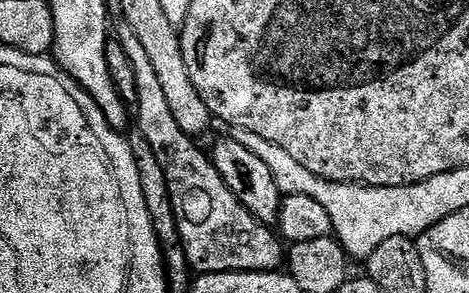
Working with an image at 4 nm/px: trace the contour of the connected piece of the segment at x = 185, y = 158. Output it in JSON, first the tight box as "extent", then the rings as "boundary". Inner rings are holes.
{"extent":[117,23,285,273],"boundary":[[[120,23],[117,40],[125,50],[133,66],[137,80],[137,100],[133,105],[133,120],[145,134],[161,170],[165,170],[165,182],[169,186],[169,198],[173,202],[173,214],[179,227],[179,243],[183,245],[192,273],[209,272],[274,272],[285,264],[285,244],[274,227],[262,224],[225,186],[225,178],[213,166],[210,155],[198,148],[196,141],[173,118],[169,102],[161,87],[147,51],[141,47],[137,34],[131,27]]]}

